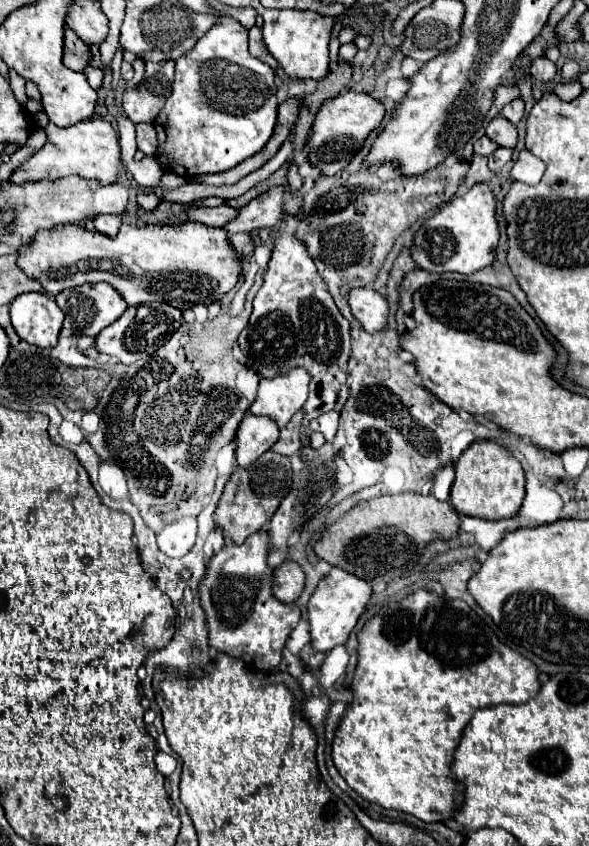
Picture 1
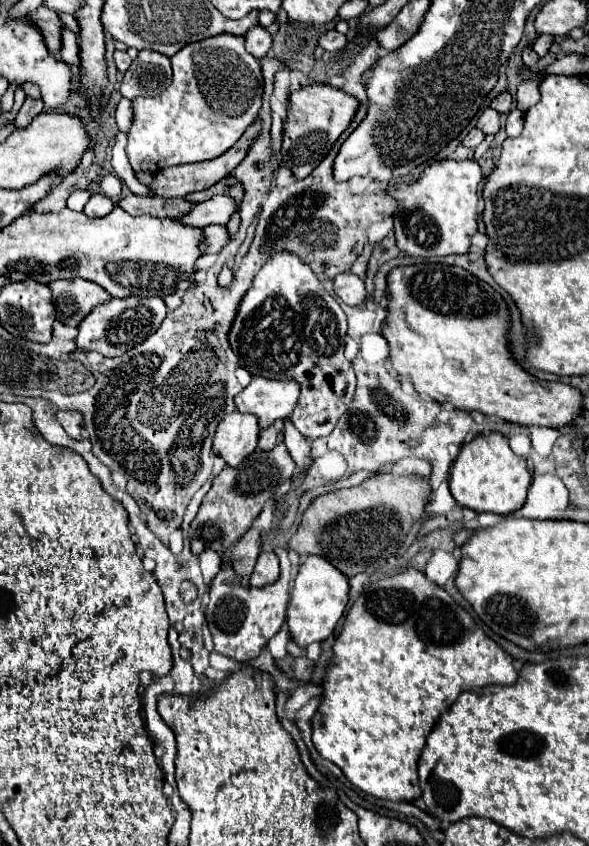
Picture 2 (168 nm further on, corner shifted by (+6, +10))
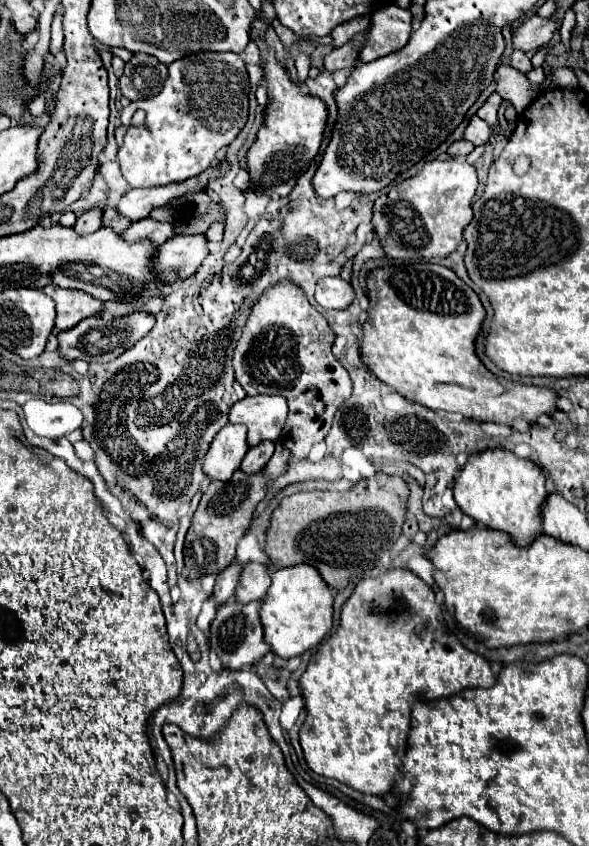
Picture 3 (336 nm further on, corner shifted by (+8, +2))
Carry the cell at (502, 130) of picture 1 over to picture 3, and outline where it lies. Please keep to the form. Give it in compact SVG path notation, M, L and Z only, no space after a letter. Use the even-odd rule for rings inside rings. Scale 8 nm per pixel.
M473 116L465 128L463 138L469 140L473 146L479 146L489 140L489 134L491 134L491 126L487 122L479 120L479 116Z

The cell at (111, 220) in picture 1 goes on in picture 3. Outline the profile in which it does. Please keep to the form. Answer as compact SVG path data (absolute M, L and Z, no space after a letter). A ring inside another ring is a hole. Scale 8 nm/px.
M99 208L89 210L89 212L83 212L83 214L77 218L73 230L75 230L77 234L91 234L91 232L99 230L99 228L101 228L101 214L103 214L103 210L99 210Z

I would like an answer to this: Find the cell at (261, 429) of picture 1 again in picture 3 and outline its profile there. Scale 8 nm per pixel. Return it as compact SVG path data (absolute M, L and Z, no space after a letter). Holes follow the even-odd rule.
M227 424L211 442L203 458L203 472L213 480L227 482L239 468L247 450L247 428L243 428L243 424Z

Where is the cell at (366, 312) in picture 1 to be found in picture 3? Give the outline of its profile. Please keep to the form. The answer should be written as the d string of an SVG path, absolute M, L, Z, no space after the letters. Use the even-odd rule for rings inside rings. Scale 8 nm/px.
M321 278L315 288L315 300L321 308L335 308L343 310L353 302L353 288L349 282L335 278Z

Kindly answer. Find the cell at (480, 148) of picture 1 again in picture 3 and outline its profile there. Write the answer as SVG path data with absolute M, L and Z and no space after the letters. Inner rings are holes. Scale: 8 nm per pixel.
M457 140L447 148L447 154L453 158L463 158L473 150L473 144L467 144L467 140Z

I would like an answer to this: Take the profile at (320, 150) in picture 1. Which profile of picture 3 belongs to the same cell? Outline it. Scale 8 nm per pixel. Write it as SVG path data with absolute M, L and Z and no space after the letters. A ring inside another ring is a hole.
M255 38L255 44L259 46L261 52L263 80L267 84L269 104L265 108L265 118L257 132L257 140L245 154L247 172L253 190L263 192L267 196L283 198L291 192L299 174L309 168L309 162L319 152L319 144L327 122L327 108L317 96L299 92L299 86L289 80L285 68L277 62L273 48L269 48L265 40Z

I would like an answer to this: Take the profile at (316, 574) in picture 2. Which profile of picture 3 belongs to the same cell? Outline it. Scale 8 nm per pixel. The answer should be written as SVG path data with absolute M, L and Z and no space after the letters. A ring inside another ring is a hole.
M307 564L279 568L271 574L271 586L263 598L259 618L265 632L265 642L271 646L275 656L301 656L305 650L317 646L333 628L333 592L327 584L323 584L319 572Z

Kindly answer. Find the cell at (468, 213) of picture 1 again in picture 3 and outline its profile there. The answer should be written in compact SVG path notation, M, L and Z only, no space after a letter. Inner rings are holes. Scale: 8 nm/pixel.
M463 160L427 162L415 176L389 186L373 204L373 230L389 258L449 256L463 242L463 228L471 222L471 200L477 190L475 168Z

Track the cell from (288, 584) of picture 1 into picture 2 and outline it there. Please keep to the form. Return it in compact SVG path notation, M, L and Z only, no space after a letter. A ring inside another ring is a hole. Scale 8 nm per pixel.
M263 550L251 574L251 586L267 586L279 578L279 558L271 550Z

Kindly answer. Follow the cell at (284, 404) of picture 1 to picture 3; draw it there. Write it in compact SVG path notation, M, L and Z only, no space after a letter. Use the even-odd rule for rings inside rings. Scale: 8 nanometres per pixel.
M247 396L229 410L231 424L247 426L247 444L257 446L265 440L277 442L285 428L287 400L283 396Z

